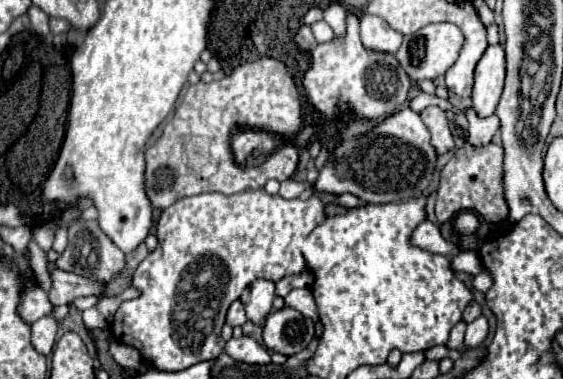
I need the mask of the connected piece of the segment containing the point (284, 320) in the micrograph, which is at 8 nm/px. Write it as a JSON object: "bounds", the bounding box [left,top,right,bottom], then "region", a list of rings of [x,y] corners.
{"bounds":[263,307,313,357],"region":[[[291,307],[273,311],[263,327],[263,341],[269,351],[277,351],[287,357],[303,351],[313,335],[313,321]]]}

